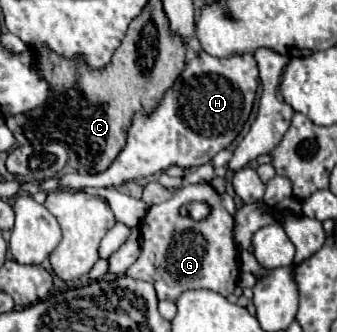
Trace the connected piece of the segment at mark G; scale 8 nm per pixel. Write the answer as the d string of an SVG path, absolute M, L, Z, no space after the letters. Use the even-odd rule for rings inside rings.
M196 183L180 189L172 199L152 205L146 213L146 217L140 223L140 233L142 233L142 279L150 279L154 287L162 283L162 295L158 295L158 301L176 301L184 291L190 289L210 289L214 293L220 293L222 297L228 297L234 293L236 281L238 281L238 247L234 241L234 217L224 209L220 195L210 183ZM186 203L206 203L210 207L210 215L194 221L190 215L180 213L180 209Z

